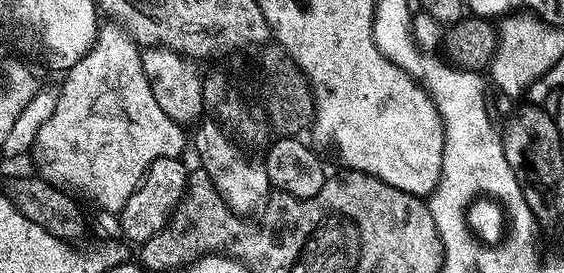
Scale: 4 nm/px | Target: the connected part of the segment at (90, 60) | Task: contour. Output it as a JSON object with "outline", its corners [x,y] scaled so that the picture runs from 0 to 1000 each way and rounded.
{"outline":[[[206,84],[186,88],[177,95],[165,176],[151,198],[147,216],[140,216],[140,231],[133,231],[121,253],[117,282],[122,286],[112,304],[106,300],[106,355],[98,388],[96,418],[90,421],[85,443],[76,451],[76,465],[71,465],[66,516],[60,524],[55,557],[55,586],[59,582],[60,597],[66,601],[64,630],[69,645],[74,648],[78,663],[90,667],[99,692],[117,696],[144,729],[152,722],[161,747],[172,751],[170,762],[177,773],[213,784],[216,758],[225,744],[225,729],[232,729],[232,714],[243,696],[243,681],[248,678],[250,659],[257,648],[257,630],[264,623],[264,604],[275,597],[275,582],[282,582],[284,575],[321,575],[323,564],[326,564],[328,531],[332,546],[332,487],[323,462],[309,451],[305,436],[284,399],[282,377],[275,377],[275,348],[268,348],[264,282],[254,260],[250,179],[243,154],[222,117],[216,95]]]}

